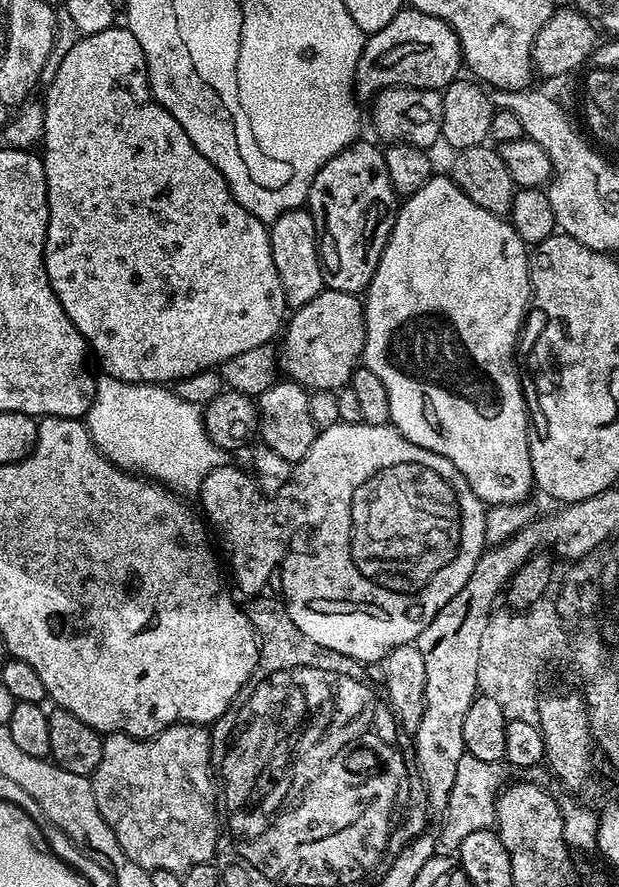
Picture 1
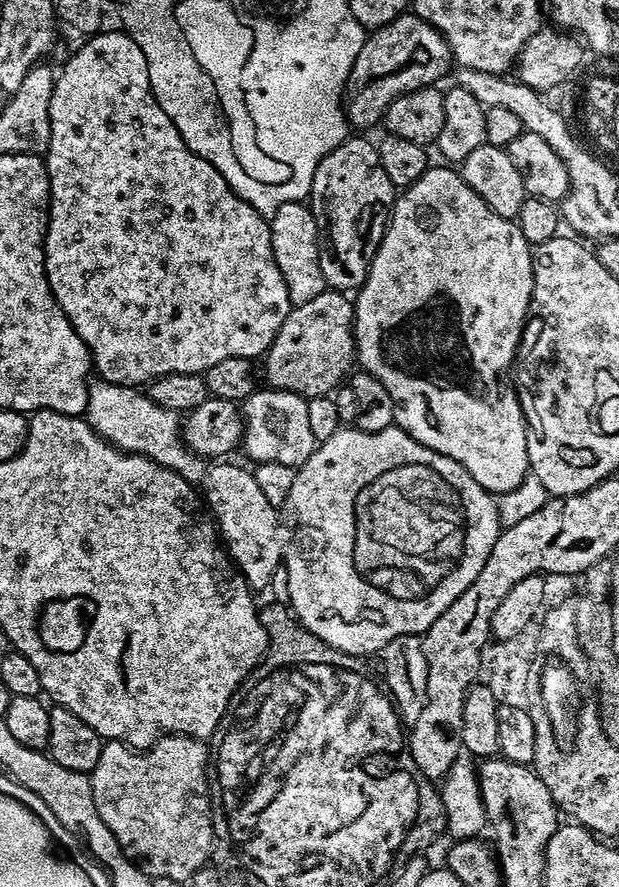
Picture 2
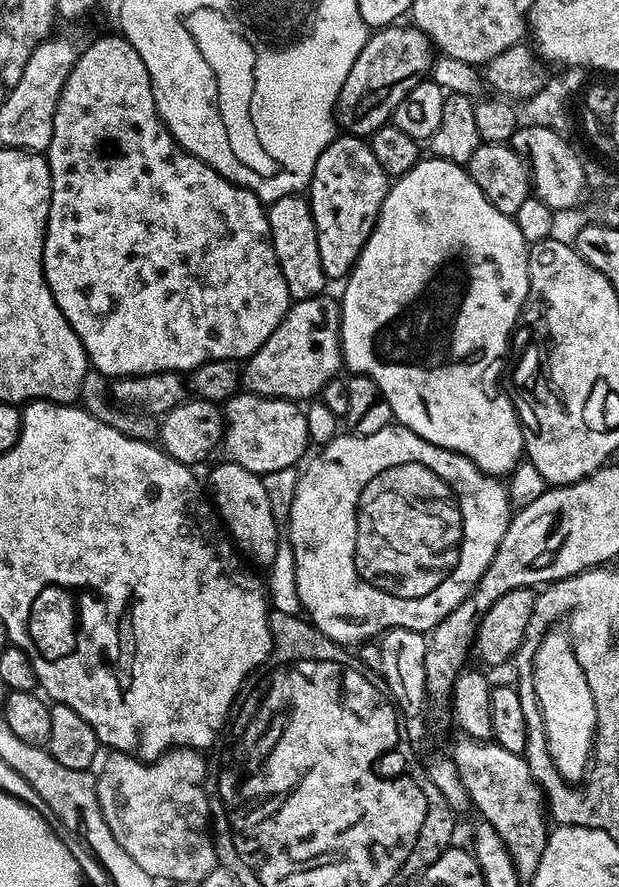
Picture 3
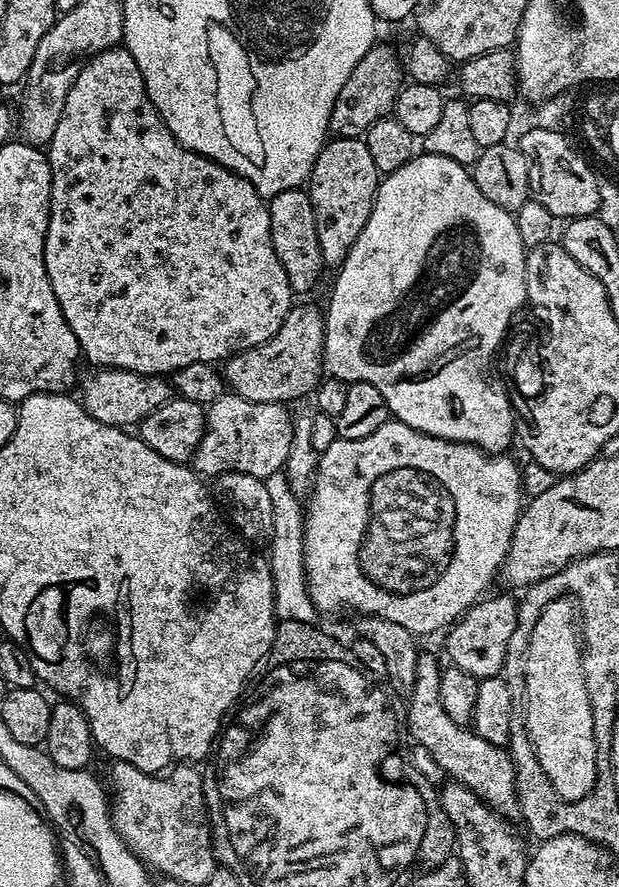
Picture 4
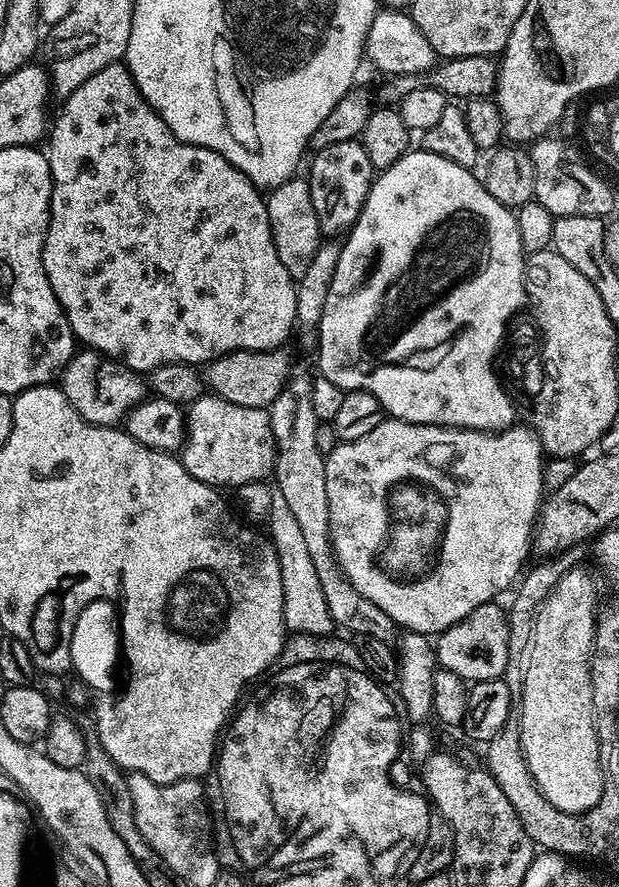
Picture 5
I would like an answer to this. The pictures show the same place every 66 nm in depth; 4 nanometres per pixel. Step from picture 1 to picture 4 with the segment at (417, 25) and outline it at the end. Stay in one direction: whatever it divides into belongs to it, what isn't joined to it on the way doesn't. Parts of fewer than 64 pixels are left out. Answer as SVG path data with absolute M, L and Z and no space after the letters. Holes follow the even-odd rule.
M383 42L377 43L354 66L354 74L346 78L346 86L338 90L338 98L328 119L328 130L336 138L360 138L374 126L374 122L385 119L393 111L396 96L406 83L406 72L401 57Z

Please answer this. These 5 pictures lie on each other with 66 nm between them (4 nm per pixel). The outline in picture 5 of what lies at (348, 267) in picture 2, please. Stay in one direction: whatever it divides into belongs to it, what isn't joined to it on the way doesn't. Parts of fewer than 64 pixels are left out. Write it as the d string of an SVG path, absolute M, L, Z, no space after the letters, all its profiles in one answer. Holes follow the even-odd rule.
M359 139L346 142L334 142L330 146L319 149L312 160L312 169L306 173L310 186L310 198L314 202L314 210L318 214L318 226L321 233L328 238L347 233L361 210L372 188L374 169L370 166L370 158L366 158L366 150Z

